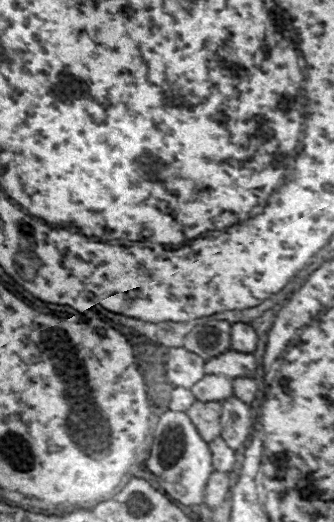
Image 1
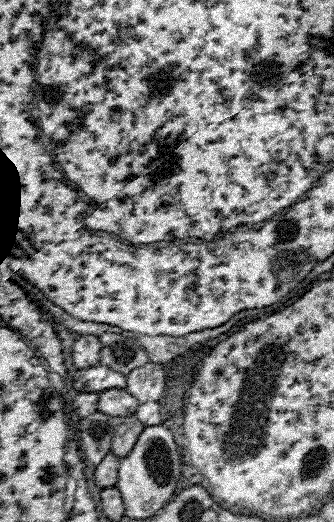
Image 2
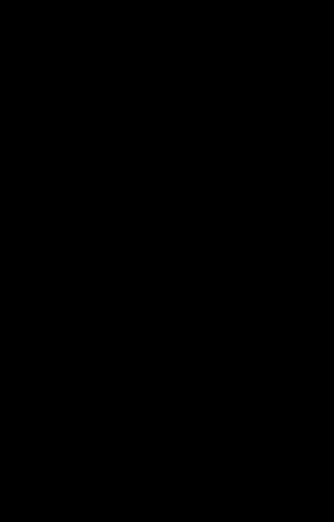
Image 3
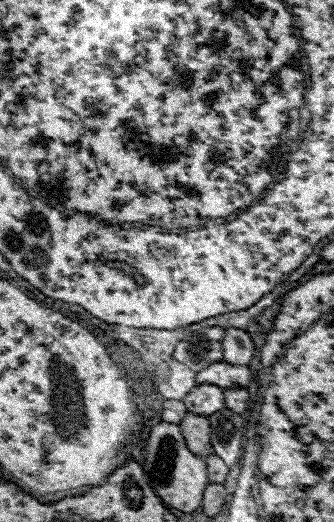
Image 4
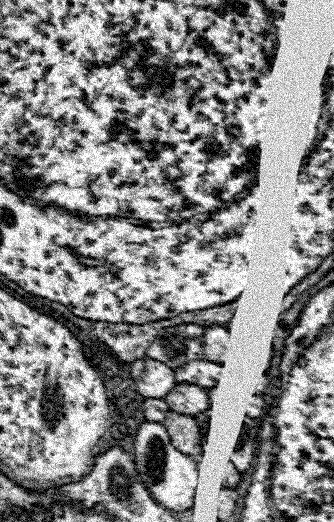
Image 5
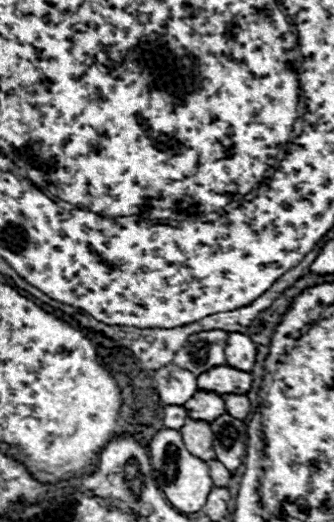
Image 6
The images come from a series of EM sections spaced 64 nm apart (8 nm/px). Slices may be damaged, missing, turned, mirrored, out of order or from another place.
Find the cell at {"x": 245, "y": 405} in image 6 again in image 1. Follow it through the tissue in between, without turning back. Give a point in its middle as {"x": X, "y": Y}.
{"x": 246, "y": 389}

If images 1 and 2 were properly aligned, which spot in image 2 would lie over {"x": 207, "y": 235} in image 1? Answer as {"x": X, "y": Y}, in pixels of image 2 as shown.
{"x": 105, "y": 238}

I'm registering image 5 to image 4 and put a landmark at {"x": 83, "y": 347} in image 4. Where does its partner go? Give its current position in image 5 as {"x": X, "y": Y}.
{"x": 65, "y": 344}

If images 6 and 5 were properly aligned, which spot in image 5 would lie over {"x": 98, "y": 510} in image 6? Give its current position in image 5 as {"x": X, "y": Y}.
{"x": 85, "y": 508}

